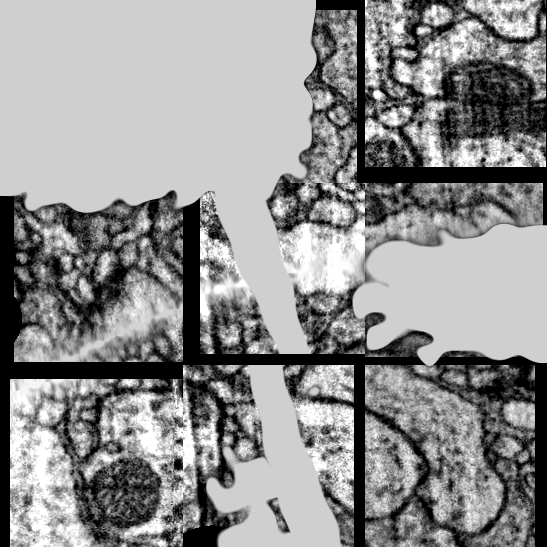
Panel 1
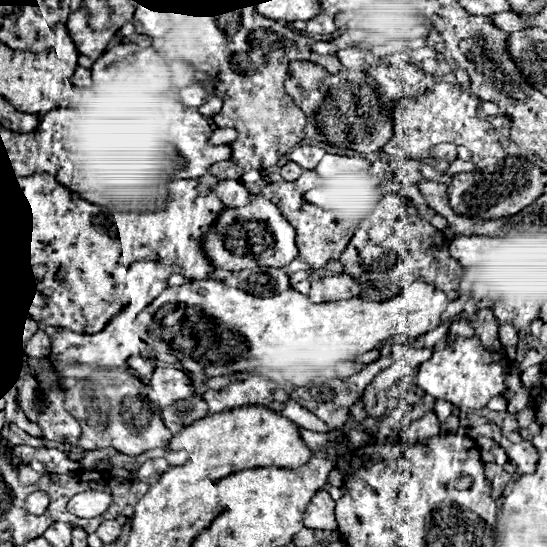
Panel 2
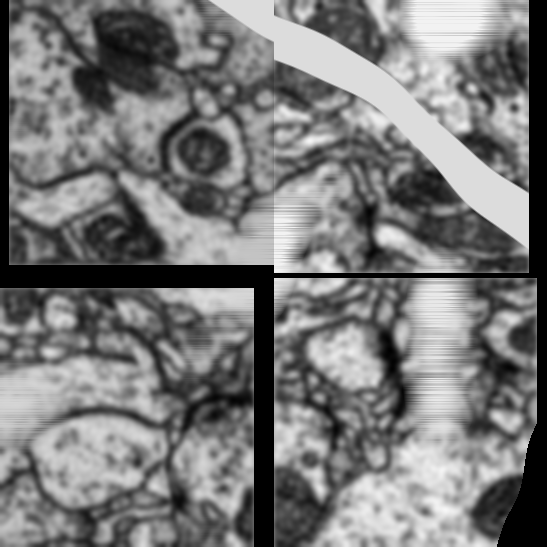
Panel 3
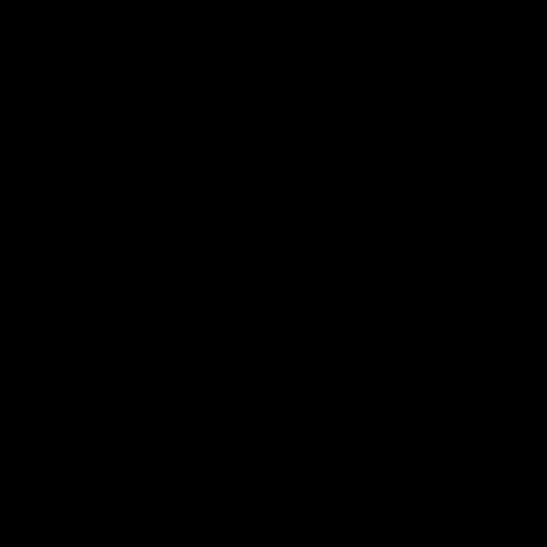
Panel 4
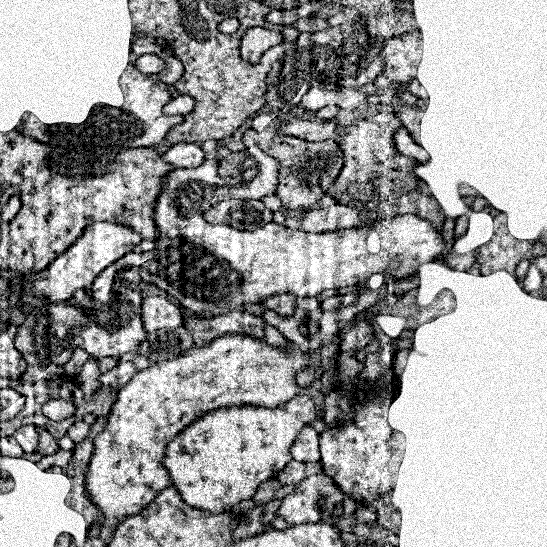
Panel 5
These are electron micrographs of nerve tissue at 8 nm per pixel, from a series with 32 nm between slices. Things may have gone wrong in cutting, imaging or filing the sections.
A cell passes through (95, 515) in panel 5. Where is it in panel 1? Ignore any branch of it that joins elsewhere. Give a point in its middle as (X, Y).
(503, 542)

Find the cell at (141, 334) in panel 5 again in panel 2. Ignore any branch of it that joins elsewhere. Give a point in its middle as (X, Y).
(117, 410)

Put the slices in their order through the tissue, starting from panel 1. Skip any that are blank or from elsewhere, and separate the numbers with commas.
1, 3, 2, 5

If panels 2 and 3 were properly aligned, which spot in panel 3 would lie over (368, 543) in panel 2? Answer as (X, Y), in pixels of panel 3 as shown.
(188, 496)

